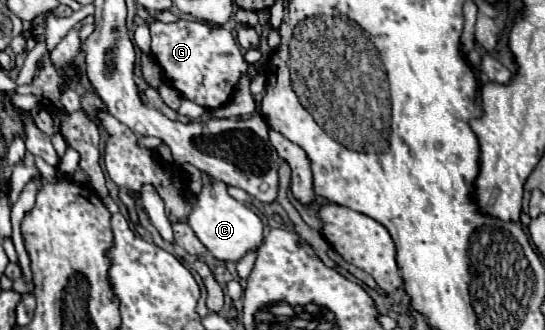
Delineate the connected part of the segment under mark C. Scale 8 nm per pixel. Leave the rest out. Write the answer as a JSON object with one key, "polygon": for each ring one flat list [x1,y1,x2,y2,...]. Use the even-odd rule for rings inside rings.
{"polygon":[[209,182,203,186,191,208,187,224,217,260,239,262,239,258,247,250,259,248,259,244,263,244,263,222,249,206,239,204,235,198,231,198,227,194,227,184,223,182]]}

